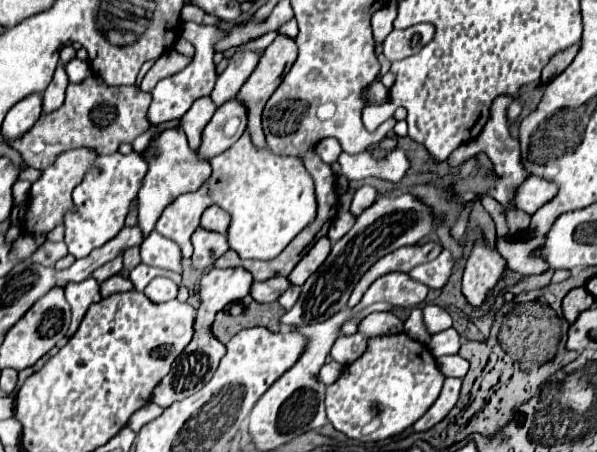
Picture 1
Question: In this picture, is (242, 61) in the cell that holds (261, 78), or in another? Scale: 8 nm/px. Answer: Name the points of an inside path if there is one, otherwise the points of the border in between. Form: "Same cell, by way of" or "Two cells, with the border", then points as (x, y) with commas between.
Two cells, with the border (235, 98), (235, 96), (237, 96), (237, 94), (239, 93), (241, 86), (245, 84), (247, 78), (251, 76), (253, 70), (257, 67), (262, 51)

